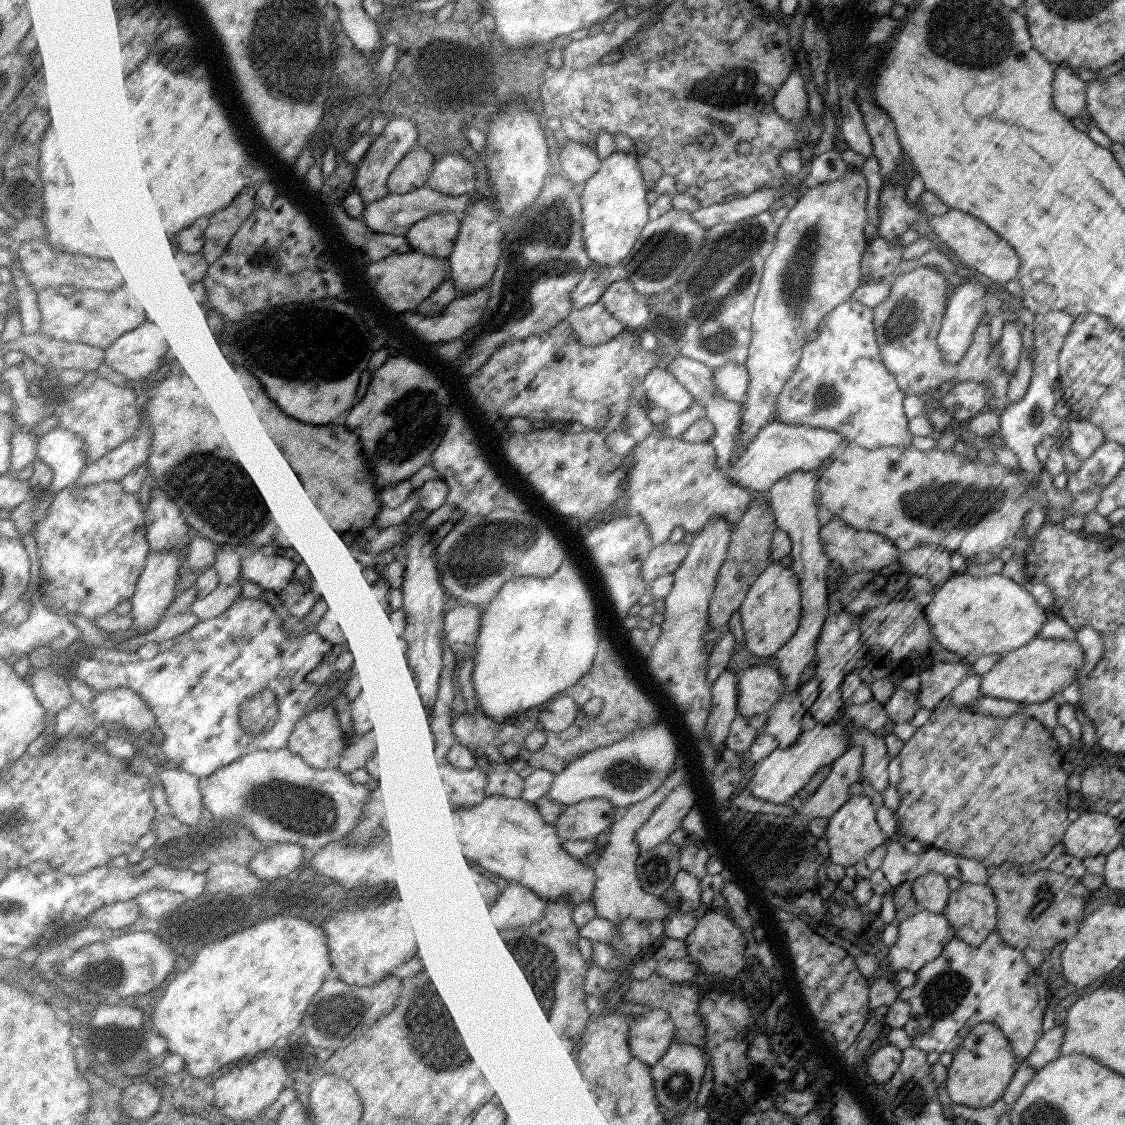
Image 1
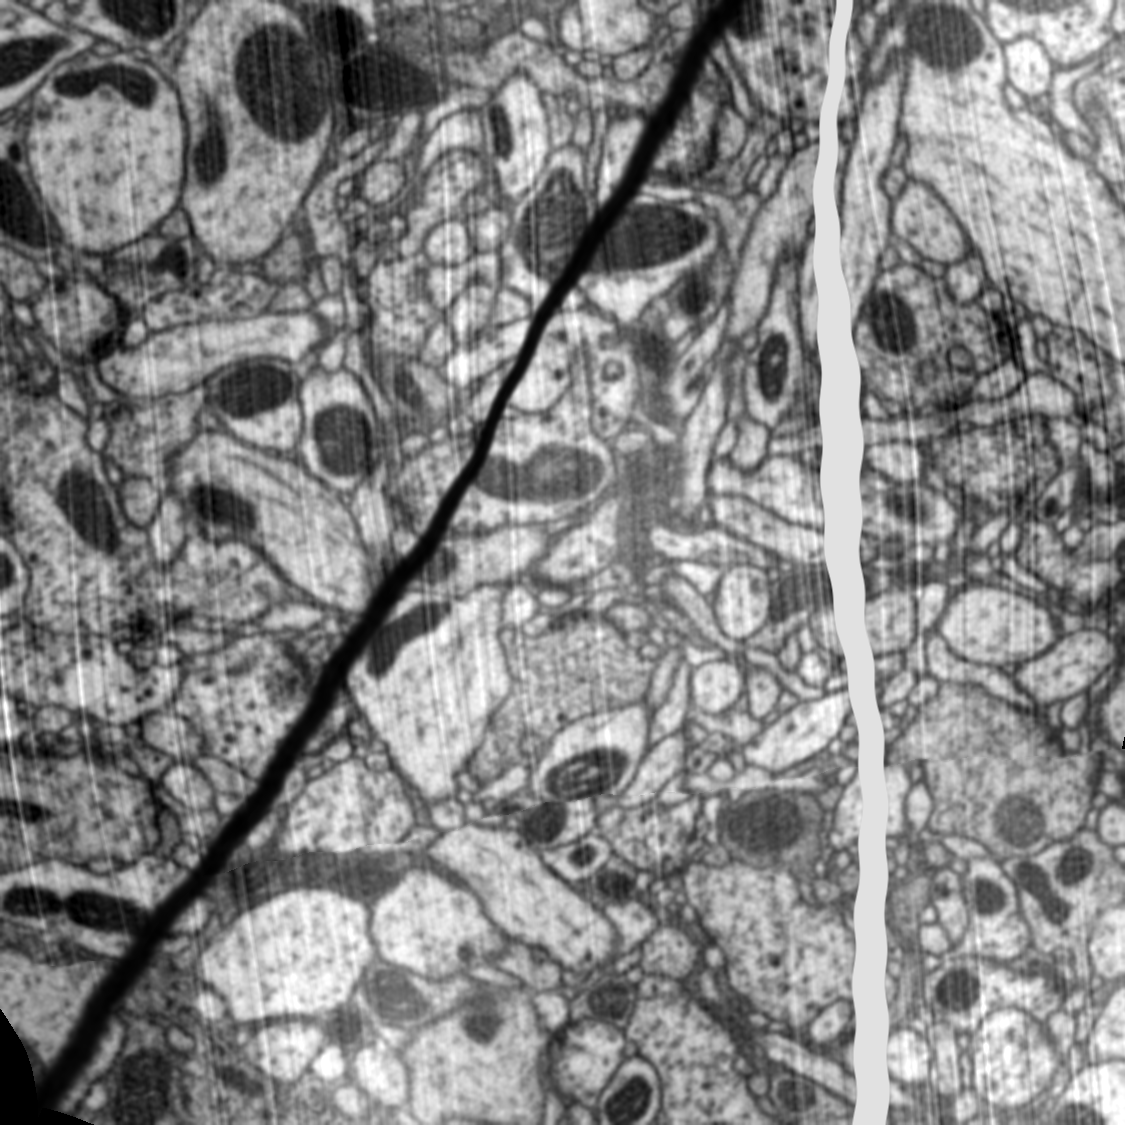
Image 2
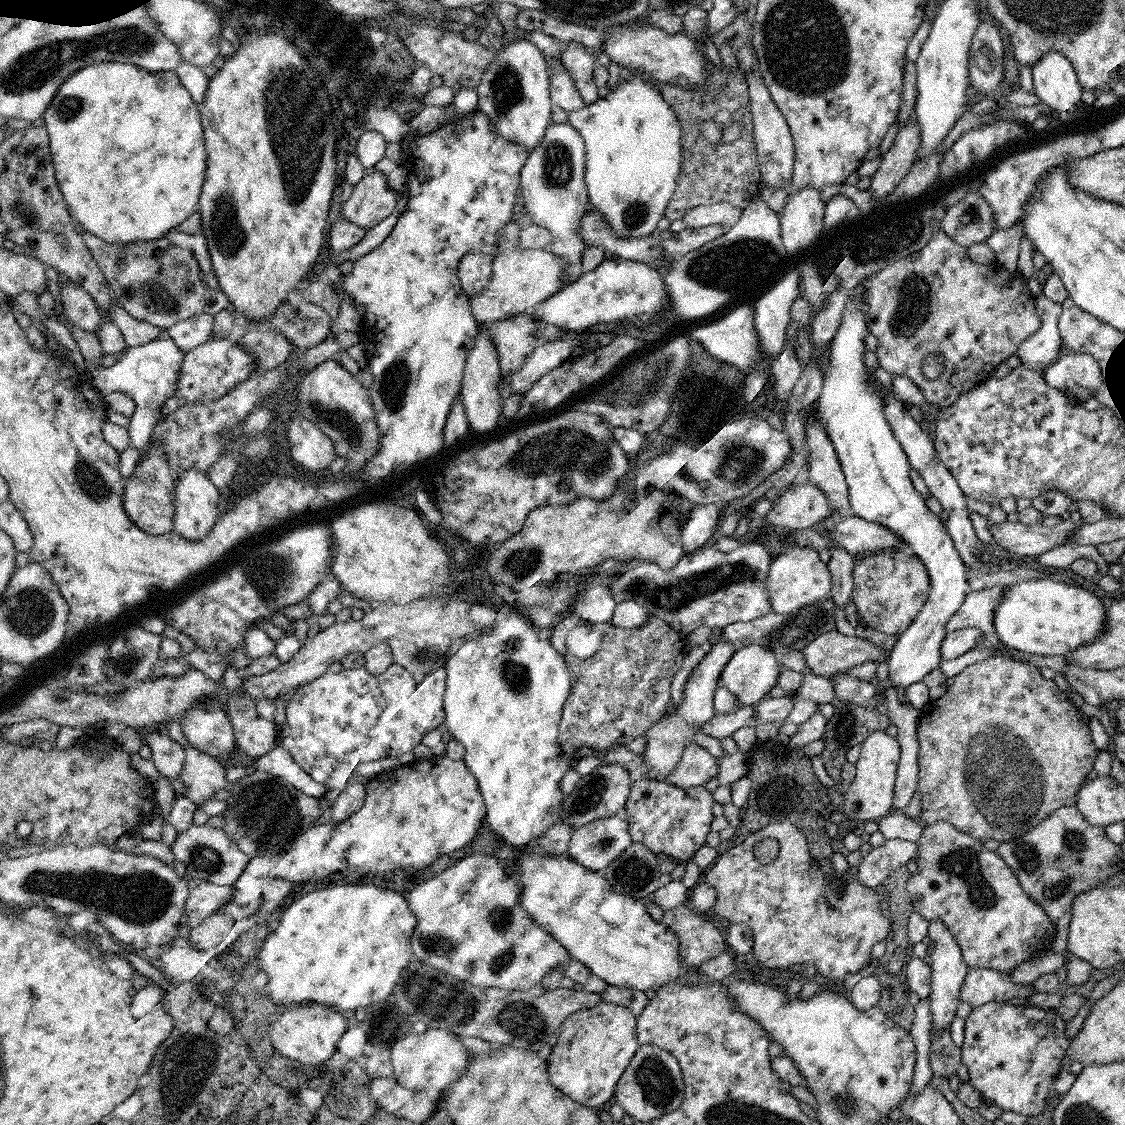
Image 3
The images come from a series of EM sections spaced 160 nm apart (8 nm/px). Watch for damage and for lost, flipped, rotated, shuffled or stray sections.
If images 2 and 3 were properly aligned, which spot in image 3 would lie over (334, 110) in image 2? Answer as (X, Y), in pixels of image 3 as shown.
(341, 118)

